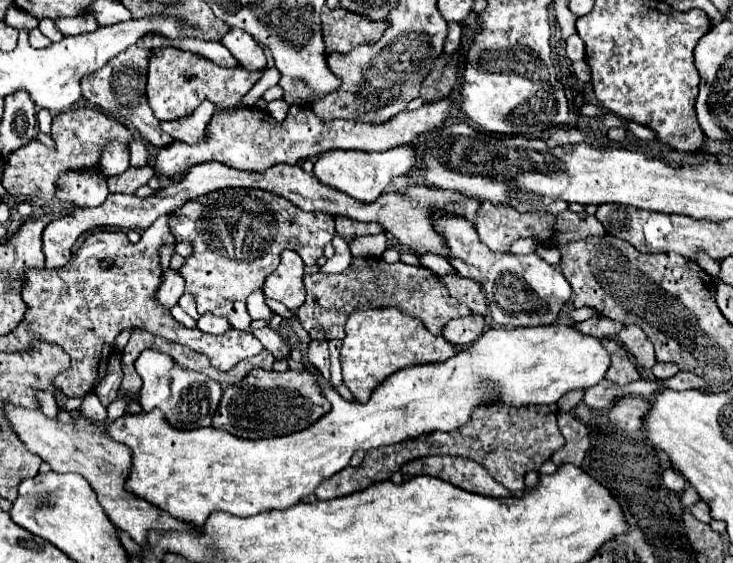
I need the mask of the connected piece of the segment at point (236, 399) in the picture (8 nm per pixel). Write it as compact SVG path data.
M253 368L245 380L229 386L223 392L221 404L213 416L213 428L249 440L273 438L299 432L301 428L307 428L327 412L329 402L323 398L321 388L317 384L317 376L313 372L267 372L261 368Z

